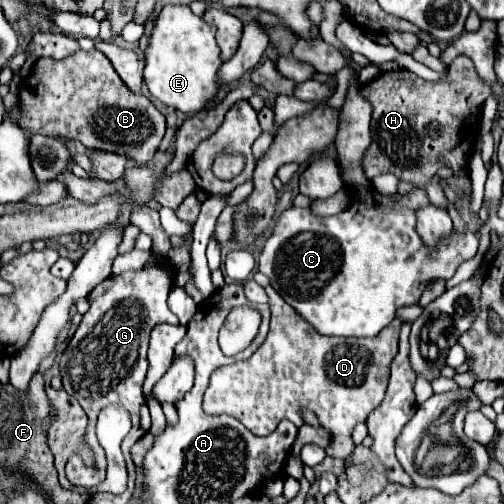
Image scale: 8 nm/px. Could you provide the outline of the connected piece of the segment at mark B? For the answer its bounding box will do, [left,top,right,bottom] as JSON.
[19,51,165,165]

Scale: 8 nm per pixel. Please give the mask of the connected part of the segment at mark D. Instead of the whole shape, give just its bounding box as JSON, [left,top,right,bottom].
[203,291,403,459]

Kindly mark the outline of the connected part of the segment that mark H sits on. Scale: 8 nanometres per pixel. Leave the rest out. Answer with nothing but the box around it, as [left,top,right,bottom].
[359,57,491,185]

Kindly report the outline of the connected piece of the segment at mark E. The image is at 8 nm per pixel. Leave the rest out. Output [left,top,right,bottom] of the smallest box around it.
[143,5,221,113]

